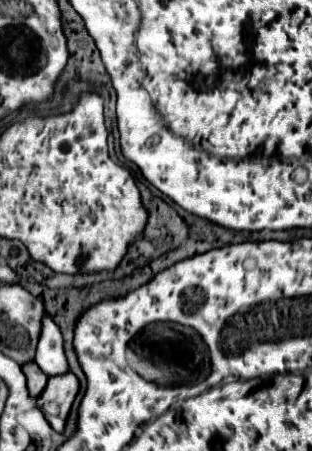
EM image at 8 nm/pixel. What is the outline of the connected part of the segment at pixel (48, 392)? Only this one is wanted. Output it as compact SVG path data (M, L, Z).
M66 372L60 376L50 376L46 388L36 398L38 408L44 412L48 424L56 432L64 430L64 422L66 422L66 416L72 408L76 394L78 394L78 388L80 388L78 378L72 372Z

